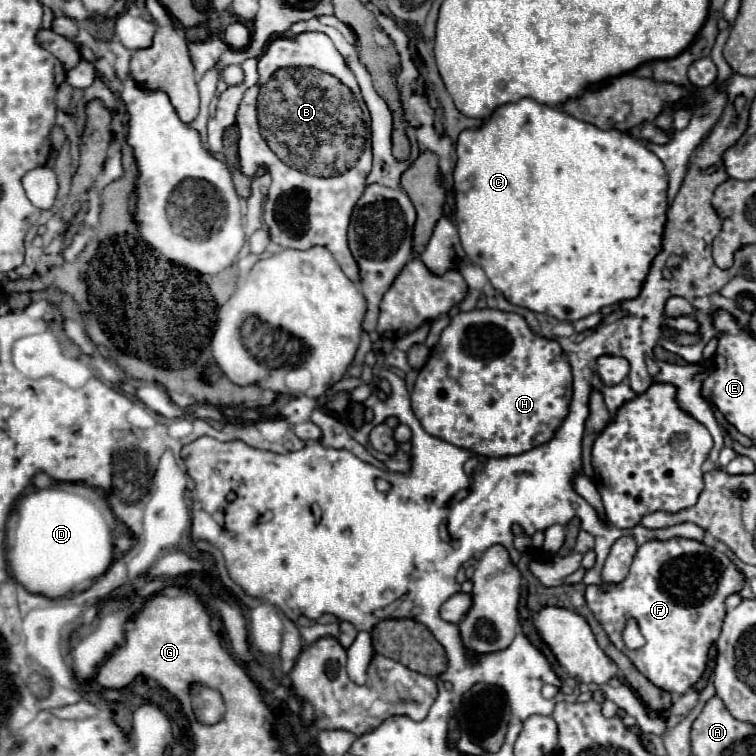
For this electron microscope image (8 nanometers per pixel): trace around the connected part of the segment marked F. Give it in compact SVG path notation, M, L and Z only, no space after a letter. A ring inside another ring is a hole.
M683 536L671 540L653 538L647 540L643 546L639 546L639 554L635 554L631 570L623 582L611 586L607 592L603 592L599 586L587 586L585 598L587 598L587 606L605 628L611 642L635 664L635 668L647 680L651 680L655 686L661 686L663 690L689 690L701 678L707 666L709 648L719 638L727 614L725 598L739 592L743 584L745 584L745 576L733 564L733 560L727 554L707 546L705 542L683 538ZM631 618L637 620L637 626L645 636L645 646L637 650L629 650L621 636L625 624Z

